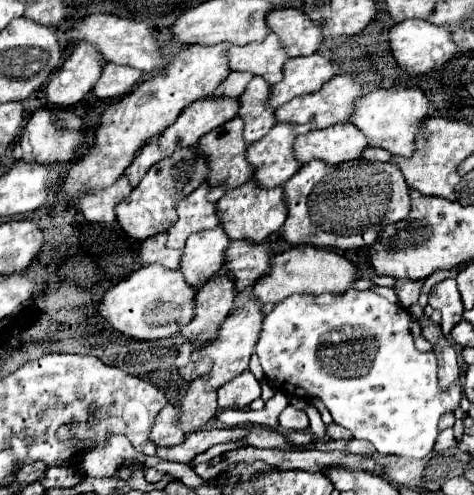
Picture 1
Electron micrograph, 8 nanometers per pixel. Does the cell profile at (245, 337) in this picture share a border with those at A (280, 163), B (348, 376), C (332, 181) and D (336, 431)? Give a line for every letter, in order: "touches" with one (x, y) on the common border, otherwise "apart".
A: apart
B: touches (260, 331)
C: apart
D: apart

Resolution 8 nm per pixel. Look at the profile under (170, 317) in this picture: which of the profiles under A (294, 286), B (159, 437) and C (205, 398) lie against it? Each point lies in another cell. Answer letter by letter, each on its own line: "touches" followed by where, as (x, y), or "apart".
A: apart
B: apart
C: apart

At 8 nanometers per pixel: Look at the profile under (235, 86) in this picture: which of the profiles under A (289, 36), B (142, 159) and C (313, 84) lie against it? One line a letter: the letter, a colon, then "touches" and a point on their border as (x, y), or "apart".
A: apart
B: touches (222, 98)
C: apart

